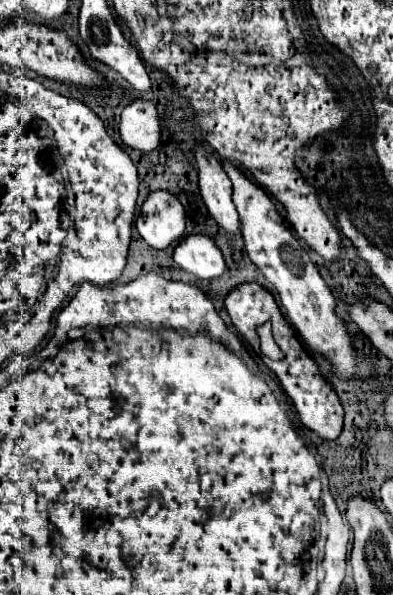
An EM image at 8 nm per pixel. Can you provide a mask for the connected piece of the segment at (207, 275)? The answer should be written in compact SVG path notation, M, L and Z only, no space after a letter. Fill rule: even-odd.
M191 234L181 244L177 244L173 260L185 272L195 274L203 280L219 278L225 272L225 260L221 250L209 236L203 234Z

